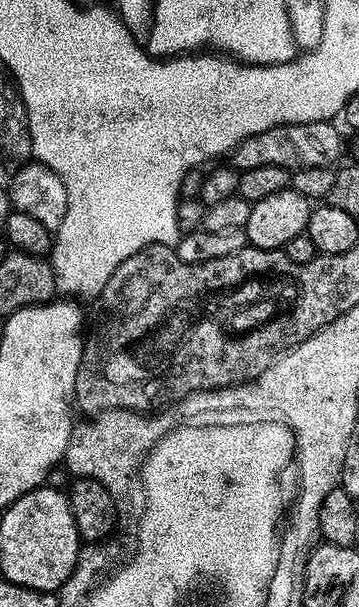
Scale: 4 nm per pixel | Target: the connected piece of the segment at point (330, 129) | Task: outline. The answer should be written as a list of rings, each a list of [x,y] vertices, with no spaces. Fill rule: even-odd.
[[[311,121],[310,123],[284,123],[272,127],[255,137],[241,140],[235,149],[235,166],[238,171],[259,169],[263,165],[279,165],[289,172],[312,167],[333,167],[341,155],[341,135],[333,121]]]

